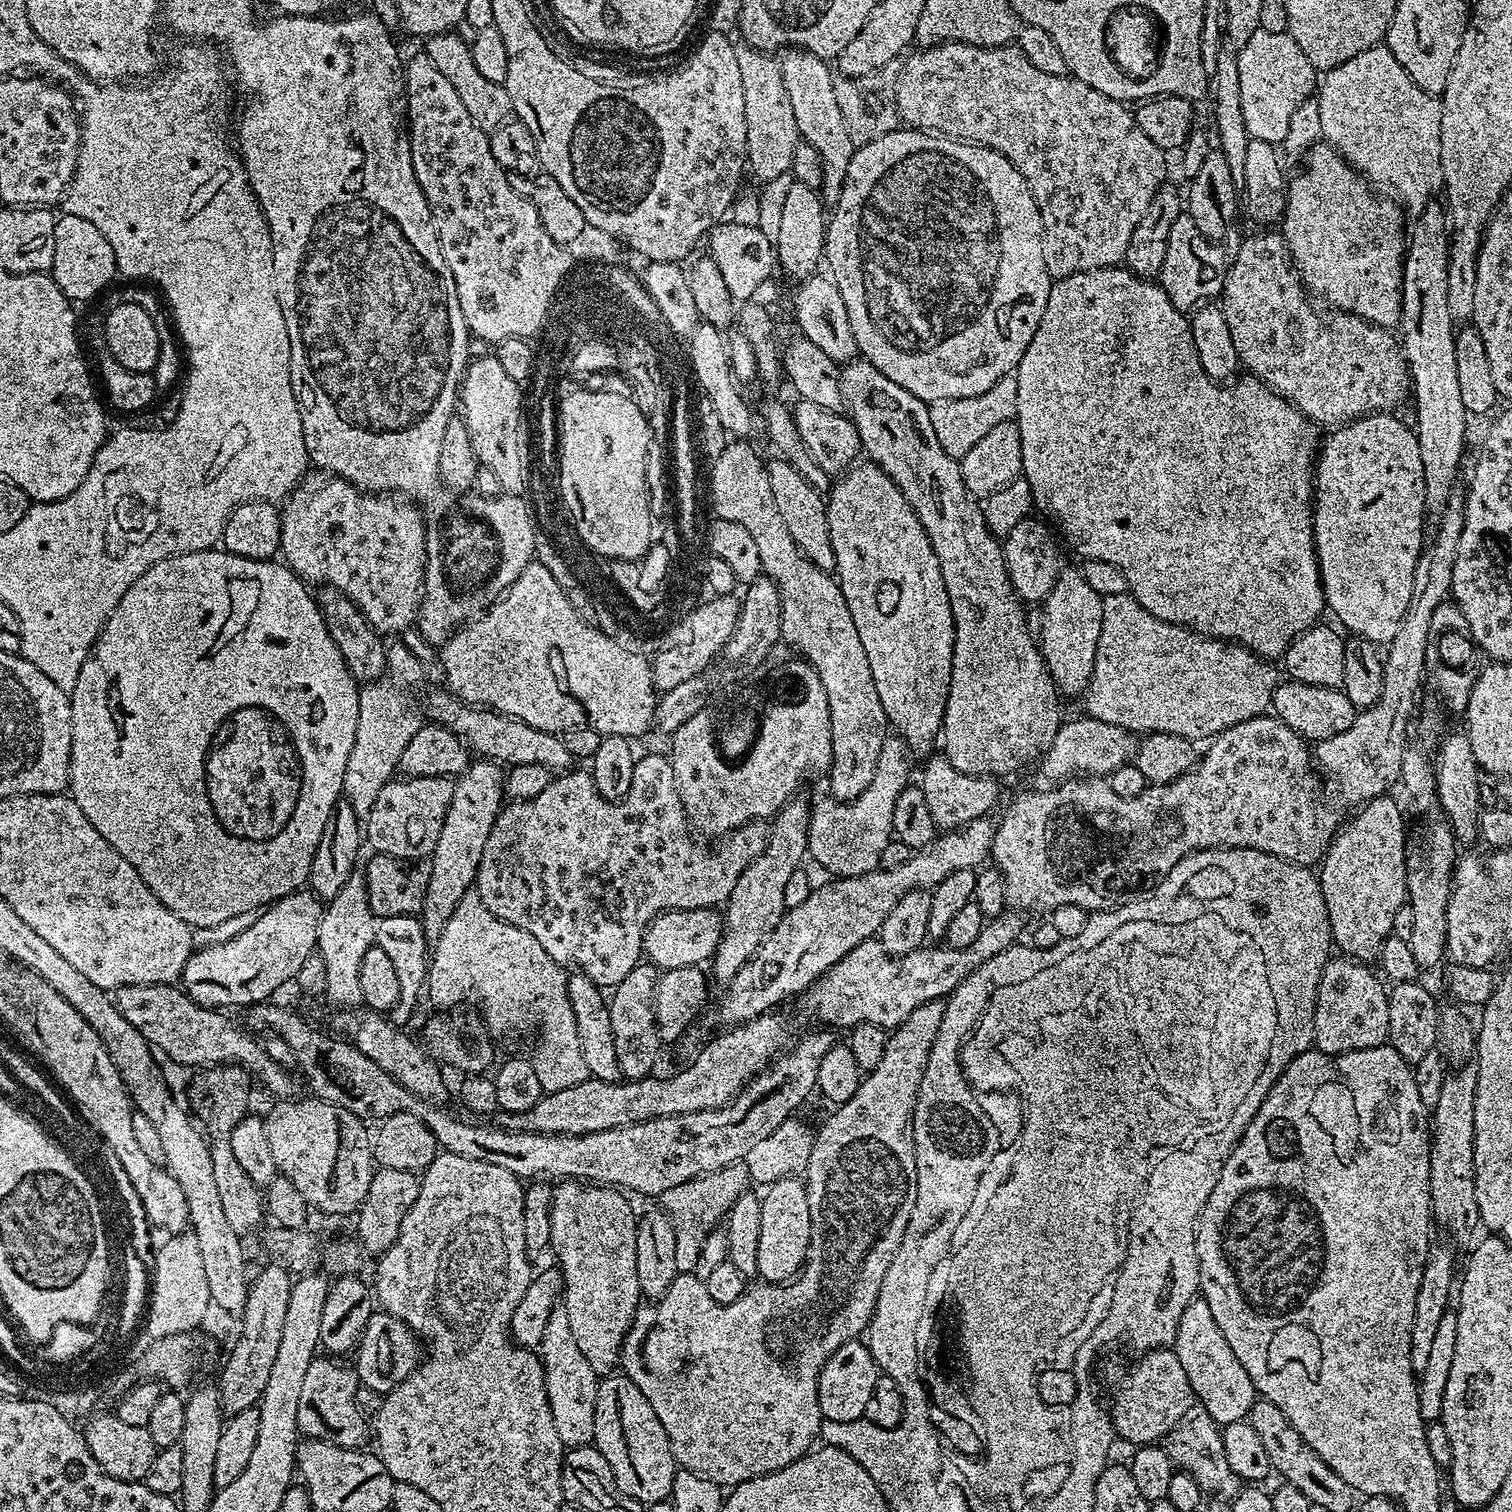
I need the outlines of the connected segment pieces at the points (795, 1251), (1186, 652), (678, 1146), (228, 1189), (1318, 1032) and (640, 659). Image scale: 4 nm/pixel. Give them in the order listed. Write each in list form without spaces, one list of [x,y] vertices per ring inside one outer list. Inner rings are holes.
[[[800,1178],[778,1180],[763,1193],[762,1235],[758,1238],[758,1276],[770,1284],[791,1281],[804,1266],[808,1256],[812,1223],[805,1181]]]
[[[1123,592],[1104,597],[1102,634],[1098,638],[1094,674],[1082,703],[1091,719],[1110,722],[1133,734],[1161,732],[1176,734],[1193,742],[1207,741],[1240,722],[1263,716],[1269,711],[1278,683],[1276,668],[1272,664],[1275,663],[1238,643],[1214,640],[1189,632],[1177,624],[1162,622],[1162,618],[1154,618],[1154,614],[1147,612],[1134,597]]]
[[[276,1003],[251,1005],[246,1012],[248,1020],[257,1033],[271,1033],[289,1044],[315,1099],[342,1106],[365,1122],[379,1122],[399,1112],[409,1112],[430,1126],[443,1151],[502,1166],[502,1170],[510,1170],[510,1174],[524,1182],[537,1178],[548,1182],[591,1182],[656,1198],[663,1197],[666,1190],[674,1190],[674,1186],[741,1163],[758,1142],[770,1138],[774,1130],[795,1113],[792,1111],[807,1098],[808,1091],[816,1088],[818,1066],[822,1066],[822,1058],[826,1058],[834,1043],[833,1033],[828,1030],[812,1032],[797,1044],[795,1041],[723,1108],[686,1112],[682,1116],[659,1116],[641,1124],[598,1130],[594,1134],[547,1136],[544,1132],[511,1132],[491,1123],[467,1124],[462,1117],[447,1112],[447,1107],[428,1104],[410,1094],[406,1086],[366,1058],[355,1044],[344,1038],[335,1040],[311,1028],[298,1013]]]
[[[219,1064],[215,1068],[205,1068],[192,1084],[192,1102],[204,1118],[210,1135],[212,1161],[214,1162],[214,1182],[218,1185],[219,1201],[226,1214],[226,1222],[240,1237],[247,1237],[247,1232],[259,1229],[266,1220],[266,1196],[260,1187],[238,1166],[234,1153],[230,1151],[230,1134],[242,1118],[249,1115],[248,1080],[249,1073],[232,1064]],[[211,1134],[212,1136],[211,1136]],[[260,1224],[260,1225],[259,1225]]]
[[[1343,954],[1333,955],[1322,970],[1322,978],[1316,991],[1314,1010],[1314,1048],[1327,1056],[1341,1056],[1347,1052],[1361,1052],[1367,1048],[1379,1048],[1387,1041],[1390,1010],[1388,1009],[1388,988],[1385,981],[1375,971],[1371,972],[1367,963],[1354,960]]]
[[[533,562],[526,566],[526,570],[522,570],[522,574],[518,574],[518,578],[509,586],[508,591],[495,604],[489,606],[484,615],[468,621],[463,628],[457,628],[450,639],[444,641],[438,652],[438,664],[444,667],[445,682],[443,681],[443,683],[447,686],[447,689],[467,704],[481,708],[491,708],[494,712],[500,712],[503,716],[513,716],[514,719],[526,722],[538,730],[546,730],[557,734],[566,731],[570,727],[568,708],[576,707],[584,715],[581,717],[587,724],[595,732],[600,733],[601,736],[637,738],[636,736],[642,735],[648,727],[650,729],[653,727],[658,701],[658,689],[653,680],[653,670],[649,657],[640,655],[639,651],[622,650],[613,638],[600,632],[595,623],[581,618],[576,612],[575,606],[566,598],[562,586],[558,586],[558,582],[554,582],[554,574],[550,574],[550,570],[546,570],[546,566],[542,566],[539,562]]]

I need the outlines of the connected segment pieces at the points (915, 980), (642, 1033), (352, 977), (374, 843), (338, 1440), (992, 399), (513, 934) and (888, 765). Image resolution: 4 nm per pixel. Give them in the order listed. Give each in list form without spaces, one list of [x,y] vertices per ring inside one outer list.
[[[1005,910],[1001,916],[991,917],[970,946],[961,948],[931,948],[925,946],[905,956],[891,956],[878,938],[854,946],[850,954],[820,977],[806,993],[808,1008],[829,1029],[851,1030],[857,1024],[873,1024],[885,1030],[894,1030],[918,1006],[931,1000],[944,1000],[954,989],[966,982],[982,962],[990,962],[1002,950],[1021,939],[1025,917],[1016,910]]]
[[[651,963],[636,965],[610,996],[610,1026],[614,1026],[614,1050],[618,1050],[620,1075],[625,1081],[635,1082],[653,1075],[652,1067],[660,1056],[662,1041],[656,1024],[656,986],[658,972]]]
[[[354,874],[346,878],[342,890],[334,894],[332,900],[327,901],[320,917],[316,946],[326,966],[328,991],[326,994],[354,994],[358,995],[358,974],[362,971],[362,958],[366,950],[373,948],[376,942],[377,917],[370,910],[368,884],[363,875]]]
[[[447,776],[396,778],[391,784],[382,786],[374,810],[370,810],[366,817],[367,847],[369,844],[373,853],[403,860],[418,861],[431,857],[438,834],[442,834],[442,822],[446,810],[450,810],[455,789],[455,783]]]
[[[317,1358],[310,1362],[306,1379],[302,1381],[302,1394],[298,1397],[298,1426],[301,1437],[330,1442],[343,1448],[363,1449],[370,1440],[370,1424],[360,1413],[356,1401],[358,1377],[351,1367],[343,1368],[332,1358]]]
[[[1015,375],[1003,376],[990,390],[978,394],[974,398],[954,398],[953,400],[933,400],[930,404],[930,422],[934,426],[934,434],[938,434],[938,442],[942,442],[942,450],[957,458],[964,456],[966,450],[972,449],[991,428],[998,422],[1016,419],[1018,406],[1018,382]]]
[[[469,890],[462,902],[454,906],[454,914],[450,914],[450,922],[446,922],[442,938],[431,951],[426,996],[432,999],[436,1010],[455,1009],[463,1005],[460,1004],[463,1000],[484,1000],[482,1016],[493,1029],[496,1027],[500,1032],[537,1032],[536,1053],[531,1053],[530,1059],[545,1094],[578,1086],[589,1079],[586,1058],[582,1058],[578,1026],[574,1024],[574,1010],[570,1006],[565,969],[556,964],[546,950],[542,950],[534,934],[526,934],[526,930],[518,930],[518,926],[499,920],[475,890]]]
[[[889,736],[883,743],[882,751],[879,754],[877,769],[874,772],[874,779],[870,786],[858,796],[858,798],[849,801],[839,801],[831,796],[826,796],[824,800],[815,802],[811,805],[808,824],[808,854],[833,877],[856,877],[858,874],[864,874],[875,871],[881,865],[880,860],[885,852],[890,840],[893,837],[894,807],[896,798],[902,790],[909,785],[910,779],[910,754],[904,745],[903,740],[897,736]]]

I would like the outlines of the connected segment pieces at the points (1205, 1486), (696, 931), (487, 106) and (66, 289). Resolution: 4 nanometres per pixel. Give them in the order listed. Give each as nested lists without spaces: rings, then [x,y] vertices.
[[[1203,1410],[1193,1411],[1172,1427],[1162,1444],[1163,1450],[1179,1471],[1190,1474],[1198,1482],[1201,1493],[1212,1498],[1235,1498],[1242,1482],[1230,1466],[1226,1466],[1226,1454],[1222,1450],[1222,1428],[1214,1423]]]
[[[681,908],[653,918],[644,934],[644,956],[657,969],[694,968],[711,961],[722,937],[722,916],[716,908]]]
[[[453,30],[427,37],[426,55],[430,62],[434,62],[434,66],[438,66],[438,70],[442,70],[442,75],[450,82],[450,86],[454,86],[462,106],[466,106],[466,114],[470,114],[472,121],[482,131],[491,134],[513,115],[510,94],[506,94],[503,84],[490,82],[479,72],[474,66],[471,43],[467,39],[463,40],[458,33],[459,31]]]
[[[61,215],[54,226],[54,262],[51,278],[66,299],[73,302],[92,300],[112,279],[117,279],[114,250],[102,238],[98,226],[86,218]]]

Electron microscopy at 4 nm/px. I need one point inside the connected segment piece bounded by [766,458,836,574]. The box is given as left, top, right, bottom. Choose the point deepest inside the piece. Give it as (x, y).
(805, 511)

